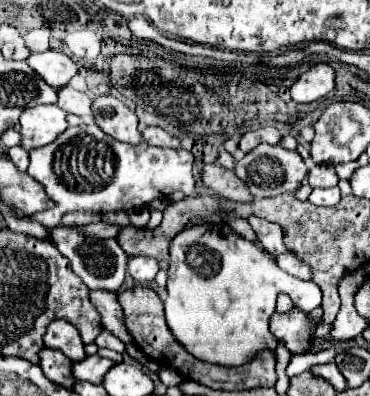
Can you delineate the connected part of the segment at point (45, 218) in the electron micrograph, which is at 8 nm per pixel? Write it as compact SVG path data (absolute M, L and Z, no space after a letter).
M95 124L67 128L49 146L29 150L29 158L31 164L27 174L35 178L55 202L51 210L33 214L29 218L47 228L59 226L61 218L71 210L105 214L123 208L149 206L149 202L155 198L165 198L177 190L185 192L187 196L193 196L195 192L191 152L157 148L149 146L147 142L129 146L107 136Z

